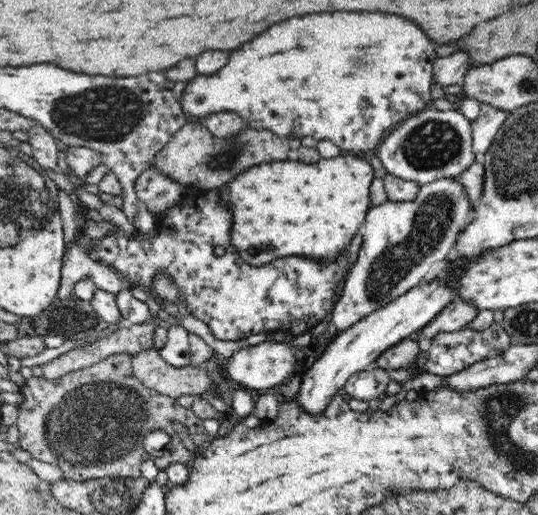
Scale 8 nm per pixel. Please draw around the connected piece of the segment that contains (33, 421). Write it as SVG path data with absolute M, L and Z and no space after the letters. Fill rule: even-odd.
M127 352L107 356L94 365L86 366L69 374L64 374L54 381L45 376L35 376L25 381L19 388L22 391L23 402L18 406L16 426L18 428L18 446L29 453L31 458L56 464L63 473L63 481L85 481L104 477L137 479L141 477L141 465L145 460L153 460L159 471L165 471L173 463L188 465L194 454L175 434L170 423L173 419L187 423L191 438L198 448L208 444L209 434L203 427L203 419L199 418L190 407L179 405L176 398L164 395L155 389L145 386L133 373L134 354ZM162 430L169 435L173 452L163 456L153 456L145 451L145 436L149 432Z

